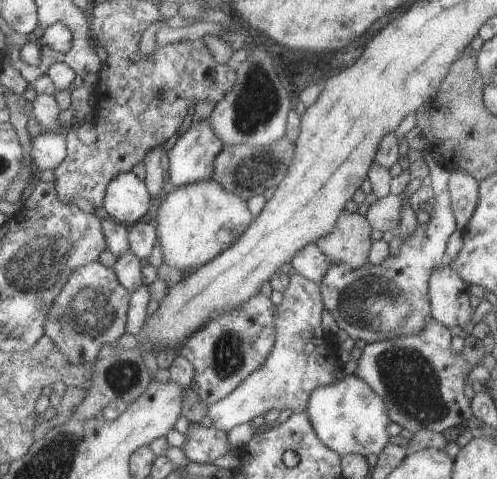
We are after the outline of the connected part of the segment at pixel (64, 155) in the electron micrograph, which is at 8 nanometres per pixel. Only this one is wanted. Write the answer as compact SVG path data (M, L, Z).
M44 130L32 140L32 145L33 159L42 171L49 168L56 170L68 158L66 132Z

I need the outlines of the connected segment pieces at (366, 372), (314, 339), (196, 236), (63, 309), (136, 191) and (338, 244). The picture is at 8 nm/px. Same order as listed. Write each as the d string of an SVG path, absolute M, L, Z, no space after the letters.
M432 318L418 334L368 343L362 349L362 355L357 361L358 365L353 374L369 384L383 400L386 414L391 422L400 424L402 428L410 430L413 434L422 429L442 433L451 426L460 426L473 415L471 400L464 395L464 386L466 386L466 374L476 365L472 366L466 362L461 353L452 352L451 338L452 334L448 327Z
M291 272L289 286L283 292L283 301L277 306L275 316L275 343L262 366L250 373L226 398L209 405L208 415L213 425L228 432L236 425L250 423L256 416L266 415L270 410L293 410L294 413L306 411L311 392L318 387L333 385L338 369L338 350L328 346L326 330L322 327L321 314L325 308L318 283Z
M213 178L185 184L169 192L160 204L156 218L164 264L189 272L216 258L235 243L255 219L246 204L247 201L224 190Z
M92 261L81 267L71 276L71 281L57 298L55 306L47 324L47 334L58 343L58 346L76 364L86 363L92 365L97 360L98 354L104 343L116 342L125 332L127 323L127 312L129 309L129 298L131 293L118 280L114 269L107 268L100 261Z
M126 171L117 174L110 182L102 210L103 214L131 226L145 220L151 205L151 194L145 182L134 171Z
M349 212L340 213L334 230L315 242L330 261L338 261L352 268L360 268L369 262L373 243L371 224L367 216Z

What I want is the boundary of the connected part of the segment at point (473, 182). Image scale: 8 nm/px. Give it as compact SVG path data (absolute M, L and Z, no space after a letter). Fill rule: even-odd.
M467 170L450 171L448 190L457 228L461 231L470 222L479 199L479 181Z

